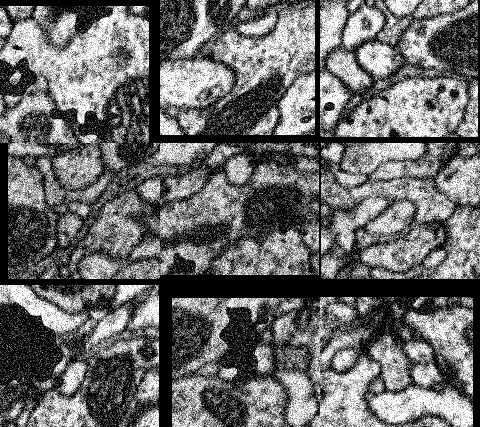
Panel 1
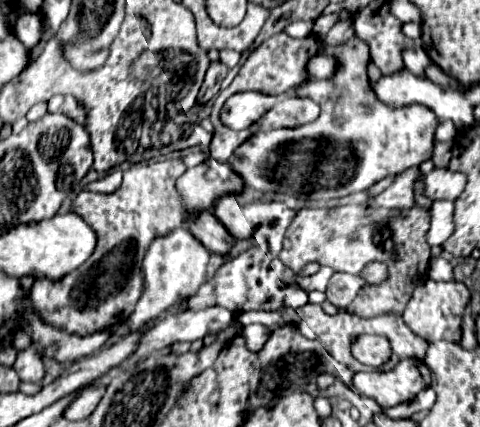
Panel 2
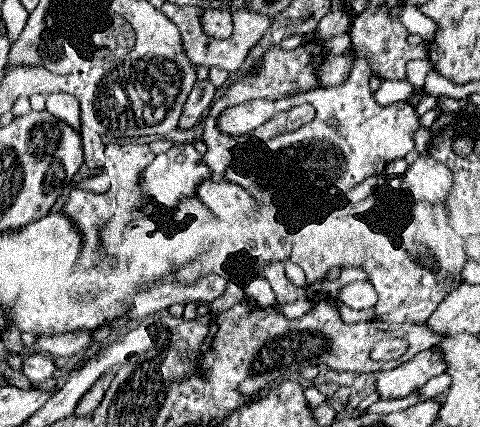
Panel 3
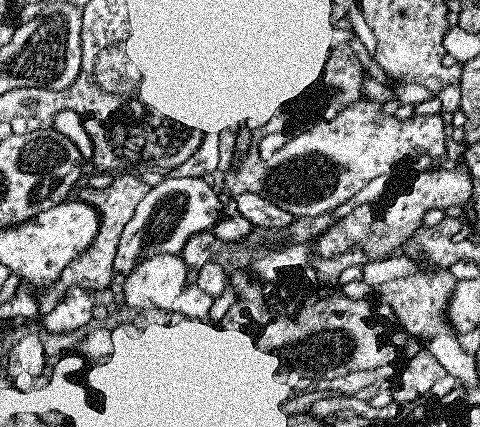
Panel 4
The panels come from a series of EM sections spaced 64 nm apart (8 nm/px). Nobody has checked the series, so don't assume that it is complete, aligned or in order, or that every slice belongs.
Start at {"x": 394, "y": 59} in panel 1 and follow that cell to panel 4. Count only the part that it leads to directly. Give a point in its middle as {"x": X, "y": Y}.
{"x": 257, "y": 210}

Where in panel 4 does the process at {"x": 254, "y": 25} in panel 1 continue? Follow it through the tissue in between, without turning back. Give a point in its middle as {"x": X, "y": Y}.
{"x": 103, "y": 181}

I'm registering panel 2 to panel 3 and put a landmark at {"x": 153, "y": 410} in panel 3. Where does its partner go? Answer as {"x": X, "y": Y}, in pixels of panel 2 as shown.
{"x": 153, "y": 421}

